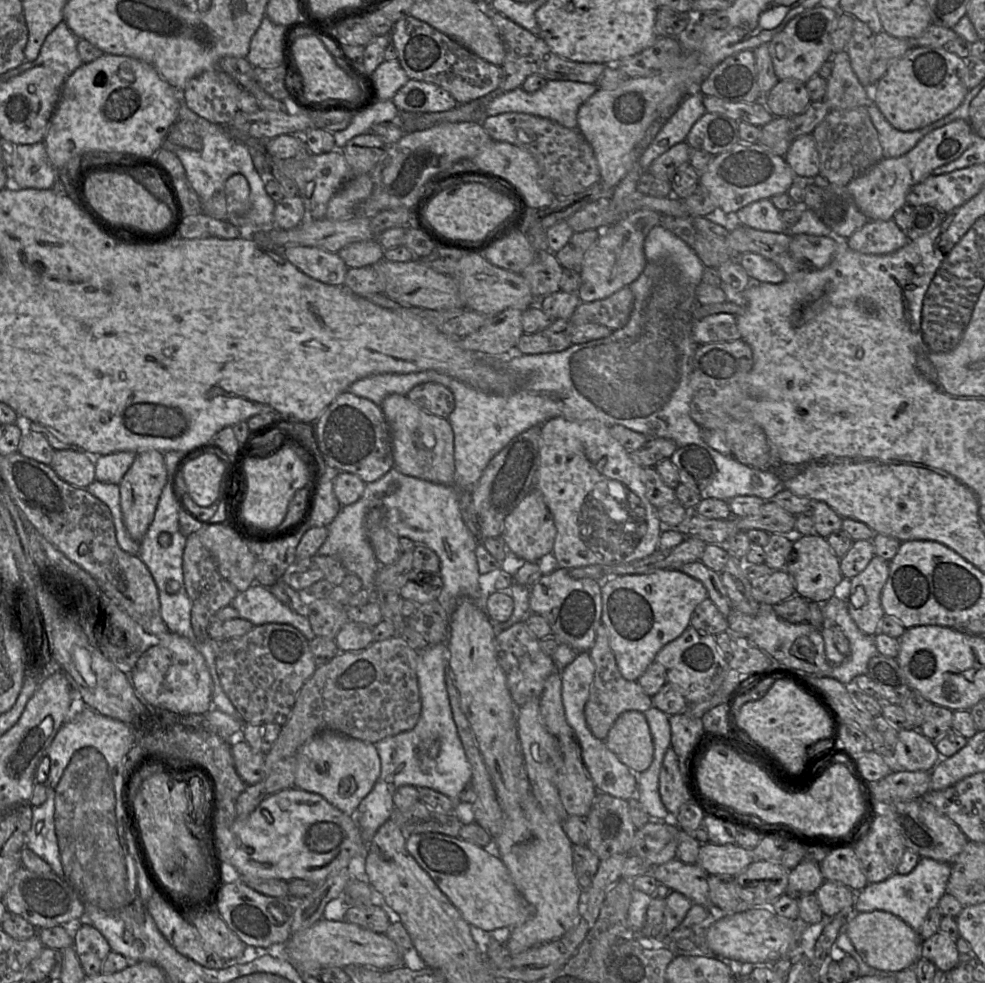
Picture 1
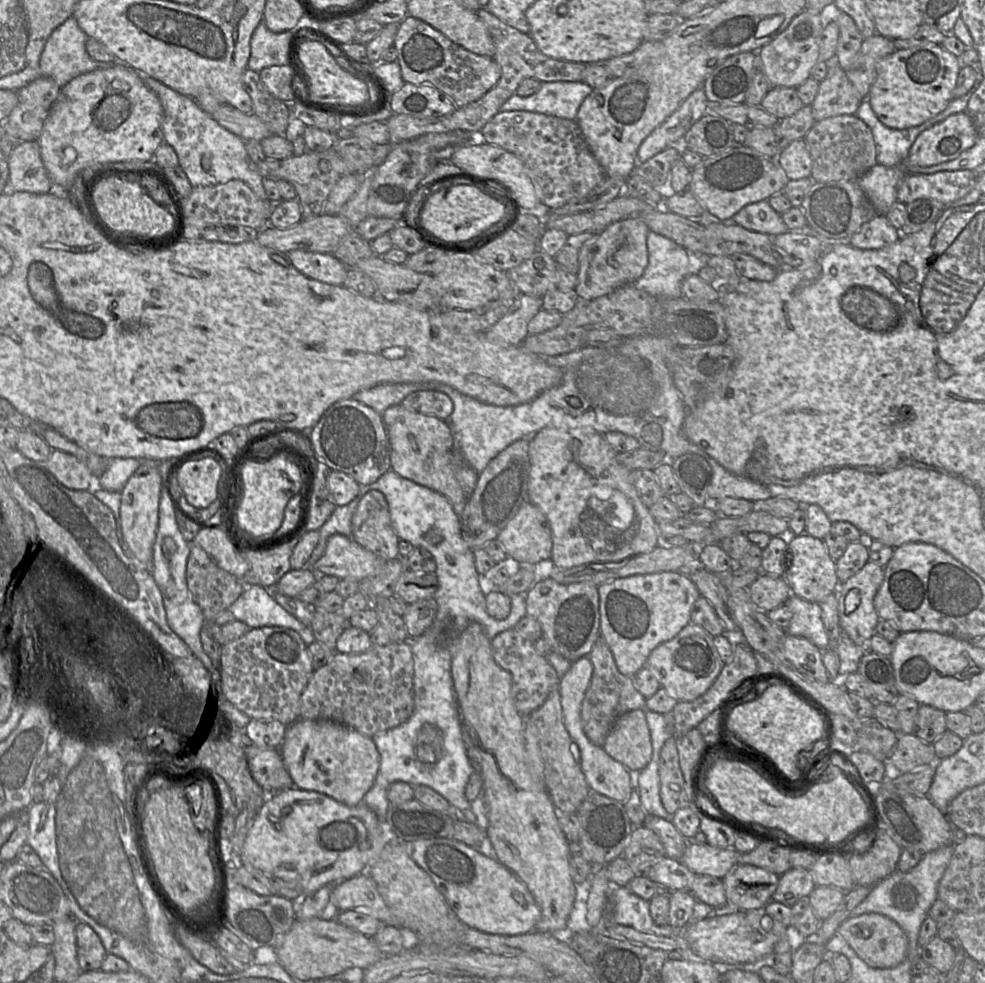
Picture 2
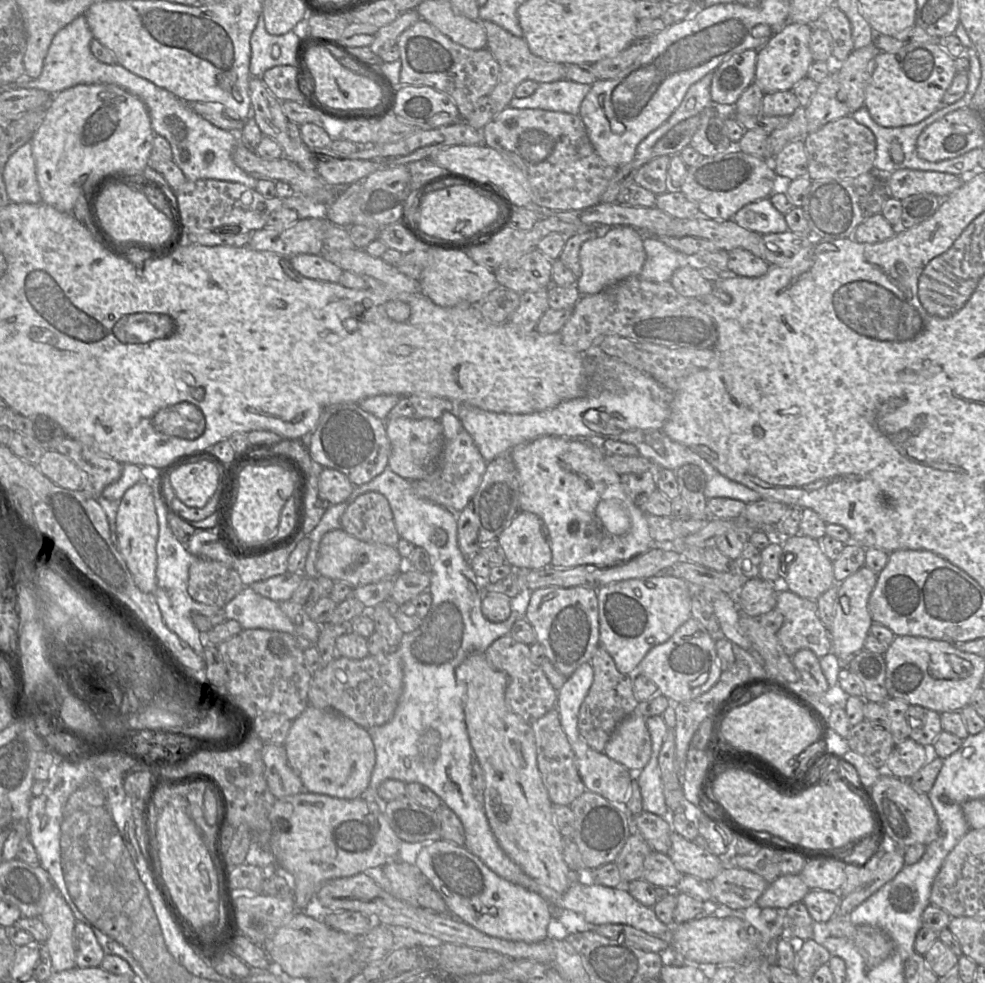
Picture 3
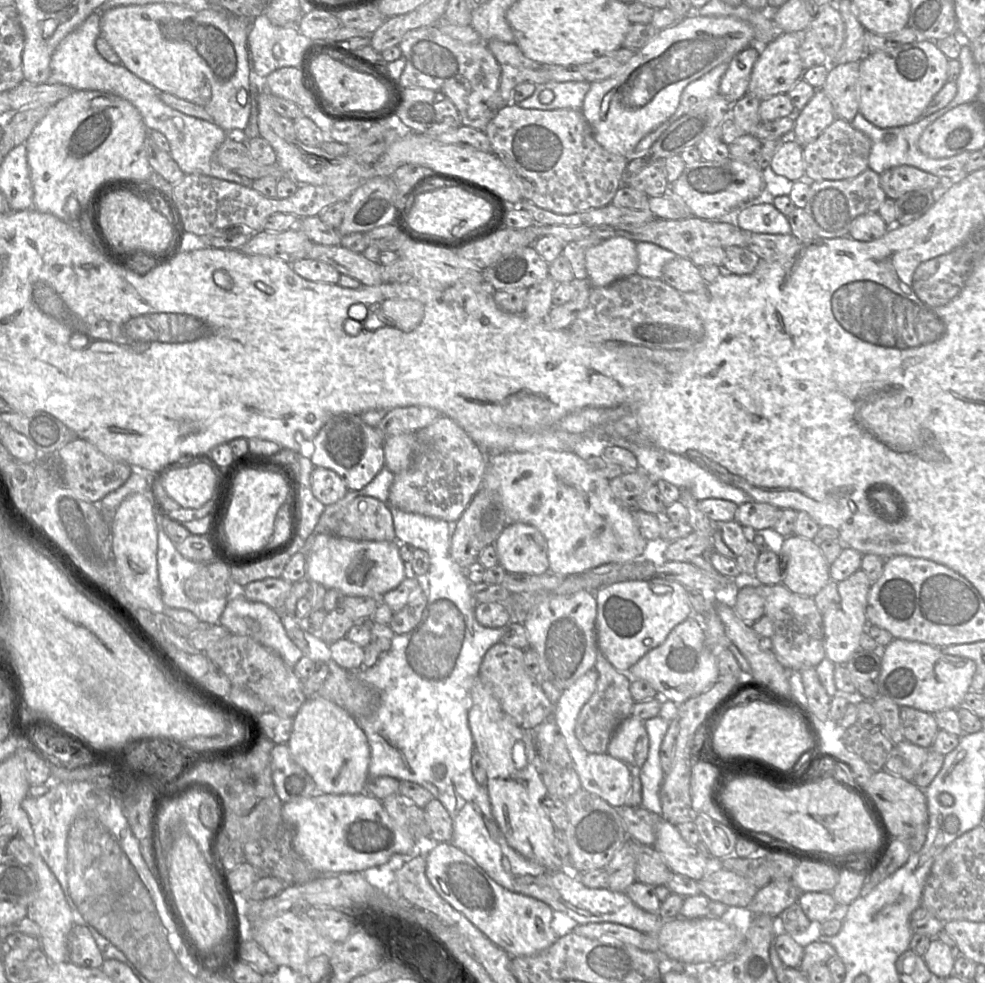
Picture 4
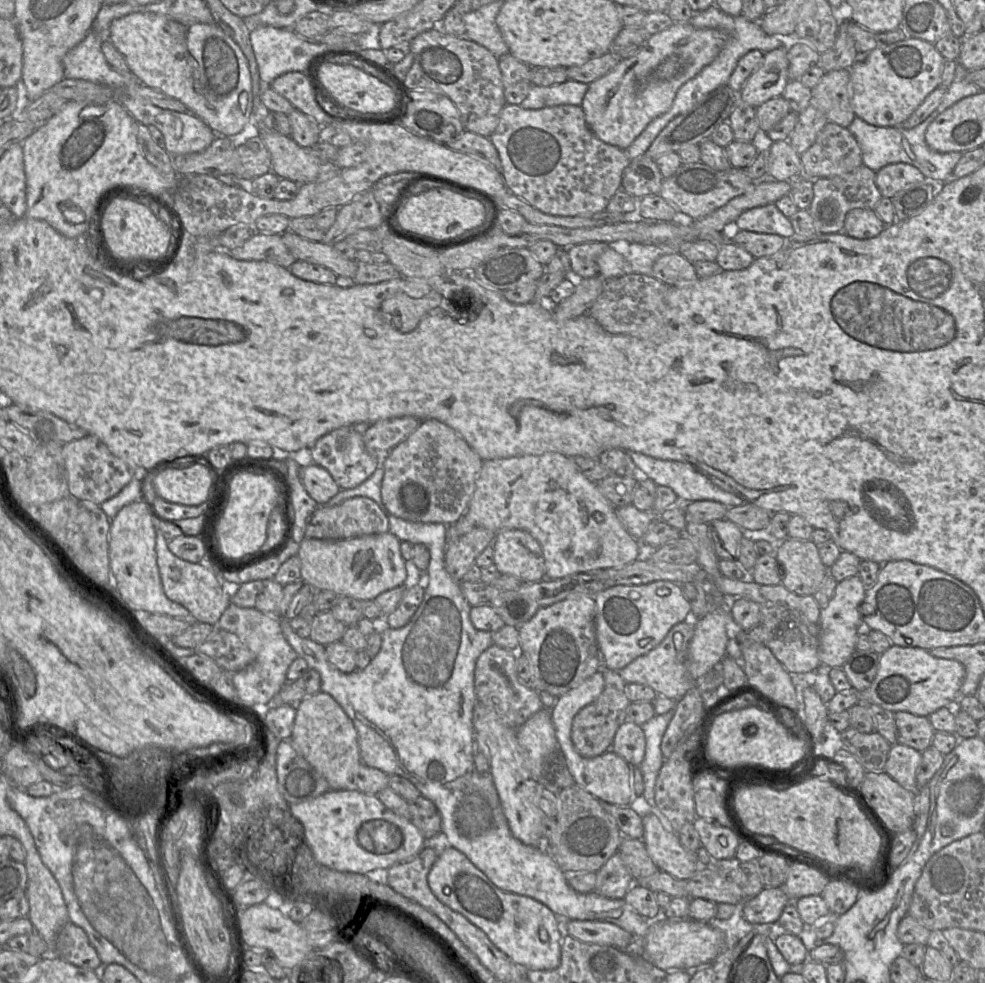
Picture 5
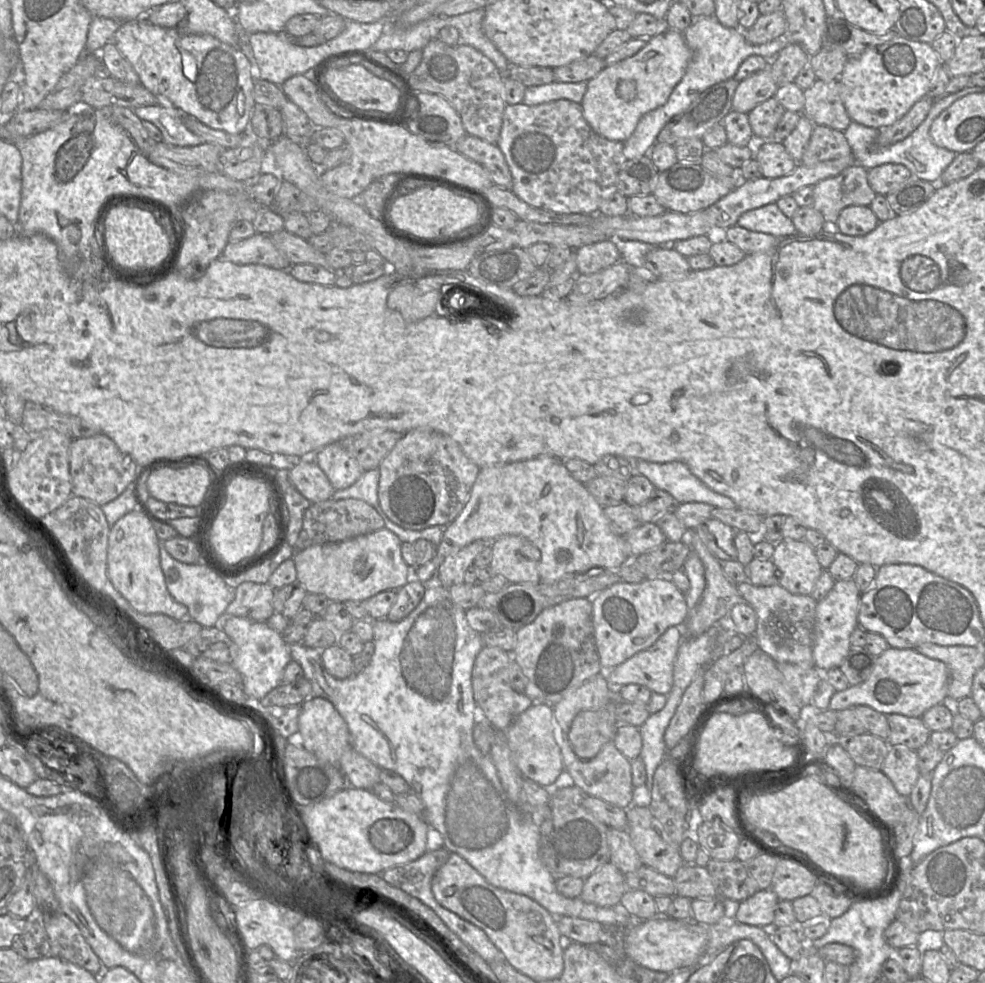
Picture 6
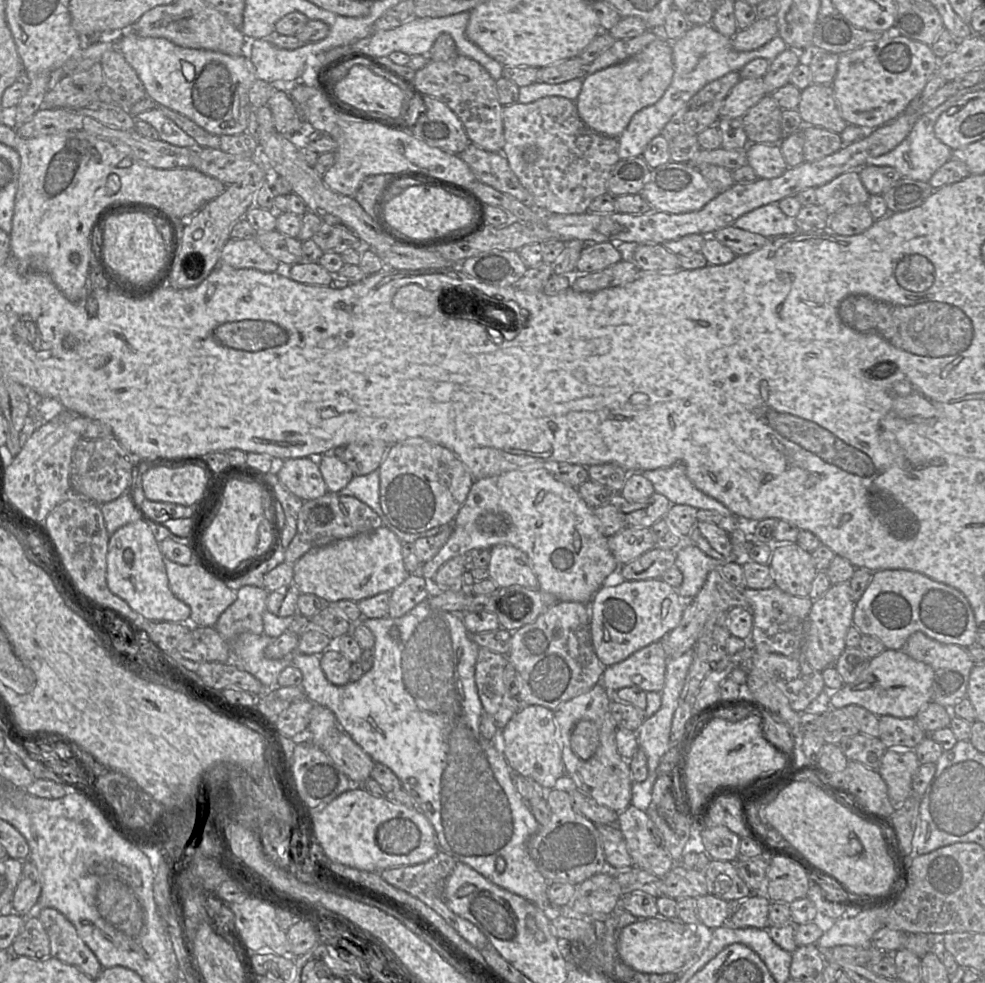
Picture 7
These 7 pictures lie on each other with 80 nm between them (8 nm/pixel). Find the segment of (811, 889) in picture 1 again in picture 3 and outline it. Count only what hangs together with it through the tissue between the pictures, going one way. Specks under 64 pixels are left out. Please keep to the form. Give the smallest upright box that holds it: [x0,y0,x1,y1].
[758,874,810,908]

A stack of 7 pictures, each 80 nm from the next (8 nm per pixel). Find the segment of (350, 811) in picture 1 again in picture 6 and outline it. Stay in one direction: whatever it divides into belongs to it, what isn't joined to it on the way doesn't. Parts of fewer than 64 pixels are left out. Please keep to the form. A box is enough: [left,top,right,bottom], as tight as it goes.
[298,697,350,765]

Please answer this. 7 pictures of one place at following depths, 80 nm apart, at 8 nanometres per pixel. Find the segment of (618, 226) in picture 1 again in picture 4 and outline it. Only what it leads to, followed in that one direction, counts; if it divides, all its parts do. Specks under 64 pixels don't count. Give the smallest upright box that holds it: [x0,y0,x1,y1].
[585,237,638,287]

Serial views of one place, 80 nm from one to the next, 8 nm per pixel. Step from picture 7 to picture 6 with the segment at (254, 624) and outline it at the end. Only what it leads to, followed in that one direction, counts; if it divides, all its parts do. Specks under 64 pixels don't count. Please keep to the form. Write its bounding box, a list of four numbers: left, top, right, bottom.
[224,582,275,622]

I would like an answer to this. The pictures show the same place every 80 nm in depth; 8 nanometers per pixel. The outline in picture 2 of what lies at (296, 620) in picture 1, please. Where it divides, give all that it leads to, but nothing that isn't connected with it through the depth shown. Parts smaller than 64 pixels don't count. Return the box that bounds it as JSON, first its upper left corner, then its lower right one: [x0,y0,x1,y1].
[228,585,315,646]

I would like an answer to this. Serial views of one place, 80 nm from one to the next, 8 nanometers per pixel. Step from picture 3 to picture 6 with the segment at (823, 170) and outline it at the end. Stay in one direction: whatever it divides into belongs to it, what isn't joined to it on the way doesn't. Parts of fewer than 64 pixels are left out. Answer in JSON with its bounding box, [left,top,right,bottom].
[800,125,853,167]

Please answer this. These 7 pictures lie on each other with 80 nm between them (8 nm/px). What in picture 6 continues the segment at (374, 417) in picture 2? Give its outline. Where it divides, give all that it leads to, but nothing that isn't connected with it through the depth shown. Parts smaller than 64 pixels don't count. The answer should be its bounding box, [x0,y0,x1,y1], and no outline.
[317,443,365,490]

